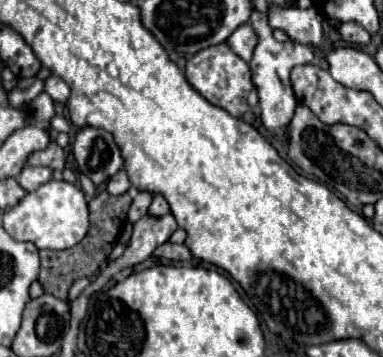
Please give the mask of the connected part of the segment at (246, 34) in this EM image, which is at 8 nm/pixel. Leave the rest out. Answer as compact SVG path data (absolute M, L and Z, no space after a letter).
M249 23L239 25L231 37L227 39L227 45L233 49L233 53L237 53L243 61L249 61L249 57L253 55L253 49L257 45L257 37L253 33L253 27Z

